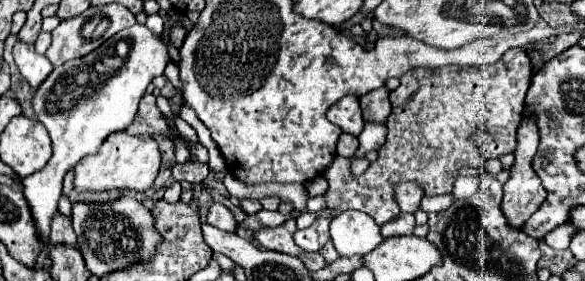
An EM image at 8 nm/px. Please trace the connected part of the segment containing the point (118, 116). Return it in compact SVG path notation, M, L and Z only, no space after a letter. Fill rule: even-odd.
M135 23L133 27L127 27L107 39L91 55L53 69L45 83L35 91L35 117L49 131L49 137L53 141L53 157L47 167L43 167L43 171L23 179L23 193L29 201L37 231L39 235L43 235L43 241L49 235L49 223L57 211L57 201L61 197L63 177L67 169L75 165L81 157L97 153L101 143L111 133L125 131L131 125L137 113L137 105L145 95L149 83L155 77L163 75L167 63L169 51L165 43L165 29L157 35L145 25ZM119 41L125 41L129 45L129 53L125 57L119 57L115 51L115 45Z

